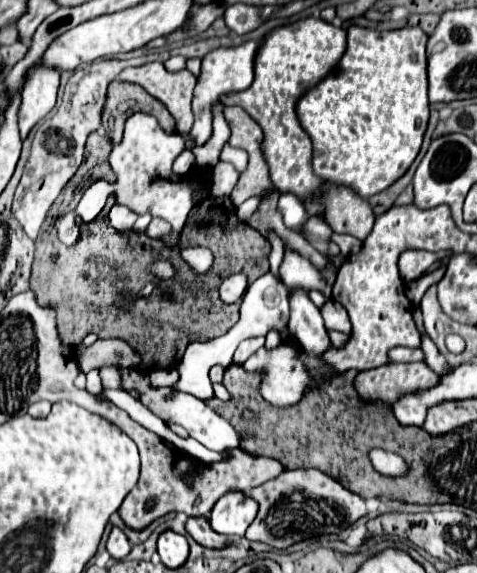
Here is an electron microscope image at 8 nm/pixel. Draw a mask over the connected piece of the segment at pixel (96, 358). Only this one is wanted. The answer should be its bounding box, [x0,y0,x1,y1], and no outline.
[80,338,142,372]

